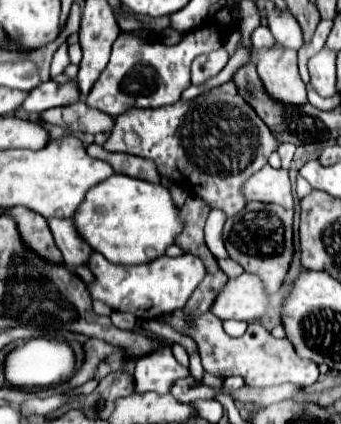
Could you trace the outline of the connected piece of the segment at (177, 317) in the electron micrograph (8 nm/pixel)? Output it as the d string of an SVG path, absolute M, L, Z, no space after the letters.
M174 311L170 315L158 317L158 321L168 321L176 331L184 335L192 335L192 339L198 343L204 371L212 373L214 377L226 379L226 377L240 375L246 381L246 385L254 389L266 389L282 383L294 383L294 385L306 387L318 381L318 365L314 361L298 357L288 339L276 339L260 323L250 323L246 333L234 339L224 333L222 321L212 313L204 313L196 317L196 323L194 323L194 317L186 317L184 311Z

